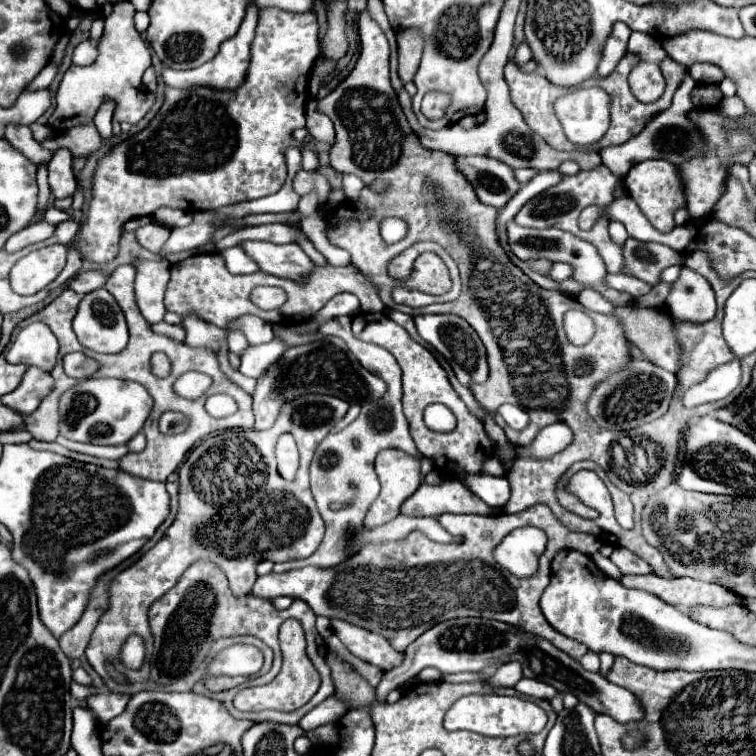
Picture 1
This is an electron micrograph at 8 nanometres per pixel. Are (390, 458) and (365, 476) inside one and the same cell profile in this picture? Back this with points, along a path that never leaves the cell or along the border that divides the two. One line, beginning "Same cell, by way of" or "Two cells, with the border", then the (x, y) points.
Two cells, with the border (371, 503), (380, 493), (380, 481), (378, 480), (374, 464), (377, 455), (381, 451), (400, 449), (407, 452), (407, 455), (418, 458), (418, 460)

